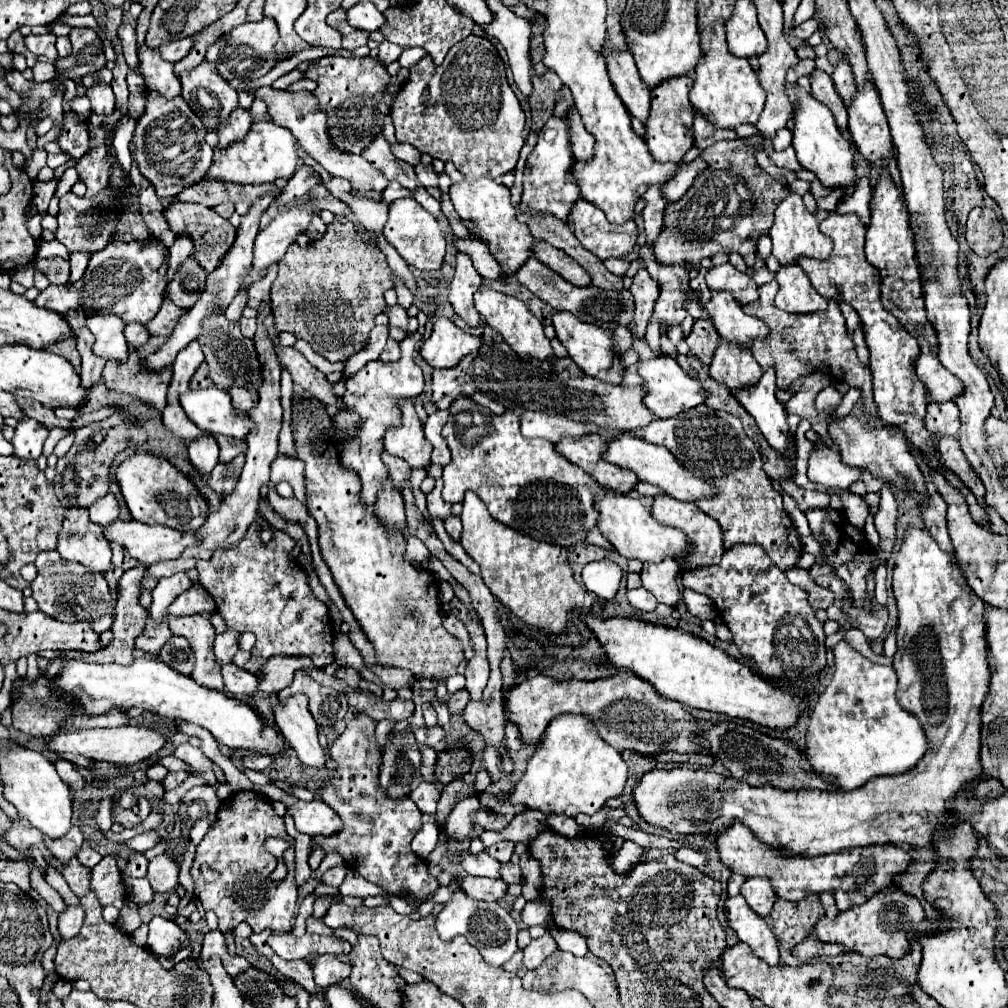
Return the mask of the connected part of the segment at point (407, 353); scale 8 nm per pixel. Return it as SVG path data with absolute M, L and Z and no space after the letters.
M419 332L407 334L401 346L401 358L397 362L381 362L373 360L367 362L363 370L359 370L353 378L347 380L347 390L343 396L343 402L349 410L341 410L333 416L333 428L337 428L337 448L341 466L351 468L359 474L363 482L361 502L365 506L373 506L377 502L377 492L385 484L387 478L387 466L381 460L383 450L383 434L391 428L399 428L401 414L395 406L395 400L399 398L415 398L423 392L423 372L413 360L413 352L417 342L421 340Z

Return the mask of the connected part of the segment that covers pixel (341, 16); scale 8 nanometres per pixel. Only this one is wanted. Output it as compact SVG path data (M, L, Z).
M343 8L331 12L331 14L327 16L327 24L329 24L331 28L339 30L339 34L349 34L349 32L353 30L353 28L347 24L347 20L345 20L345 10L343 10Z

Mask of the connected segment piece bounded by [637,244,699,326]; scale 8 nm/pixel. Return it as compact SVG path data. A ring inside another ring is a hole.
M653 244L641 246L637 258L641 258L647 264L651 278L659 282L661 294L655 304L655 314L659 316L659 320L665 322L667 326L683 322L683 318L687 316L685 300L699 298L699 292L693 292L689 288L689 276L687 276L689 272L683 266L659 264L653 254Z

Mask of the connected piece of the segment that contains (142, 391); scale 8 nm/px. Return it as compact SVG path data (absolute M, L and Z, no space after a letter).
M129 346L129 358L125 364L117 364L117 360L109 360L105 364L103 382L109 390L133 394L161 412L167 402L171 368L163 368L163 372L147 372L137 348Z

